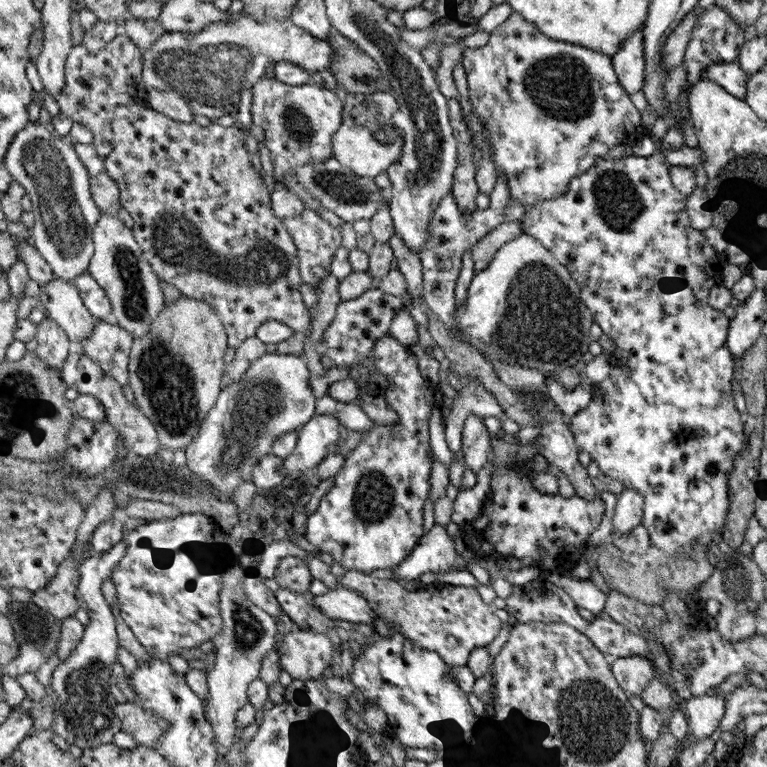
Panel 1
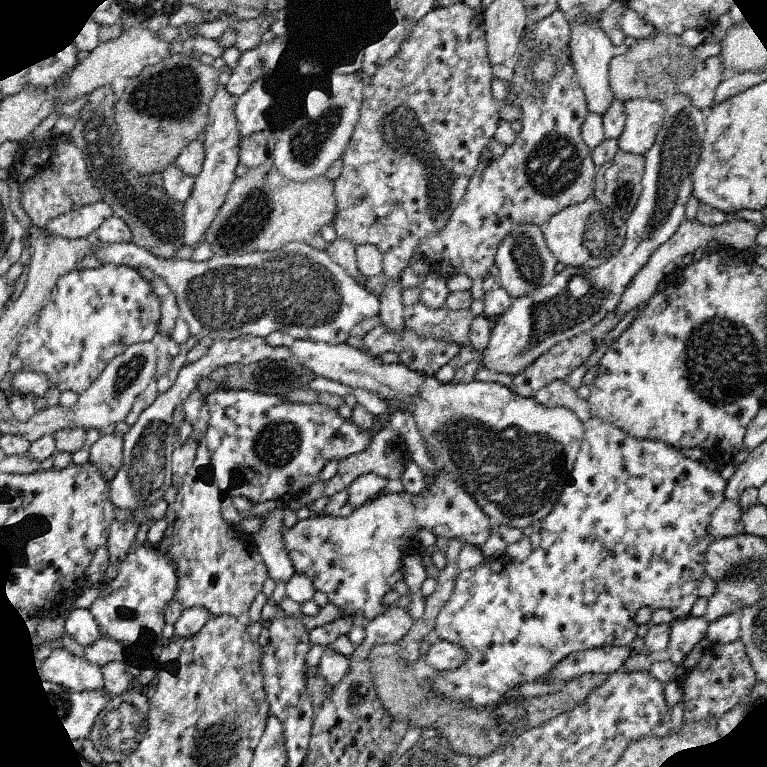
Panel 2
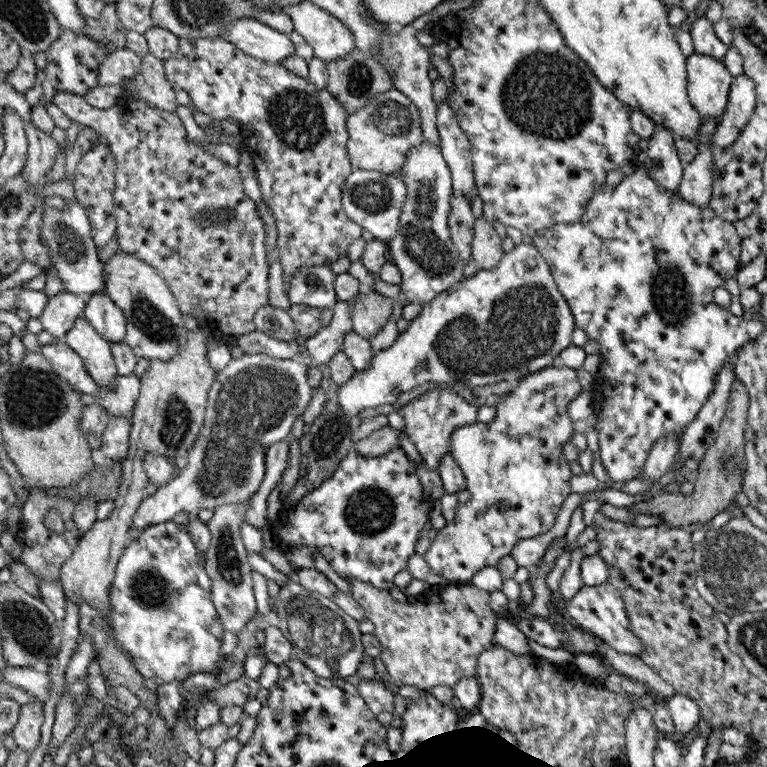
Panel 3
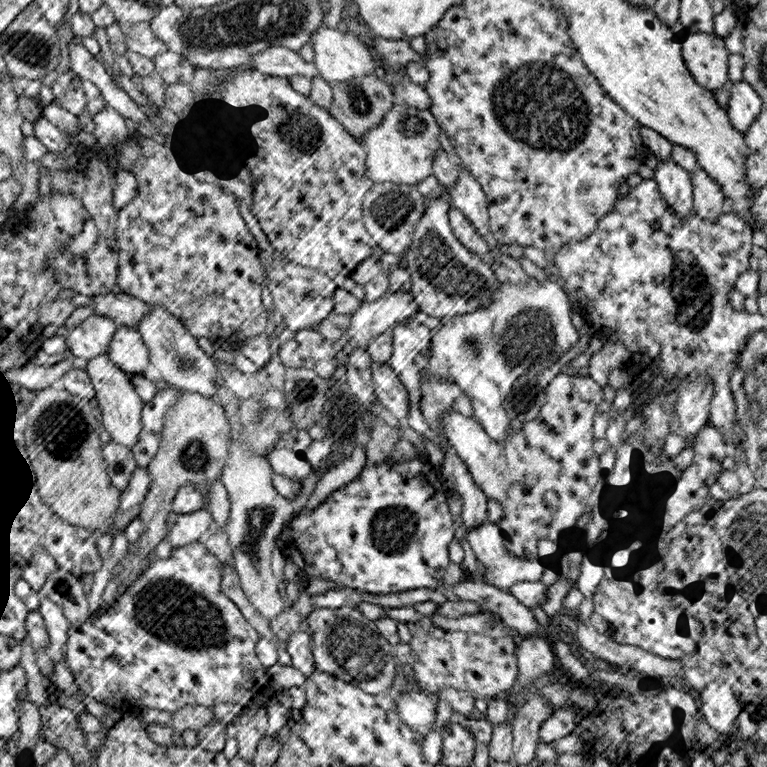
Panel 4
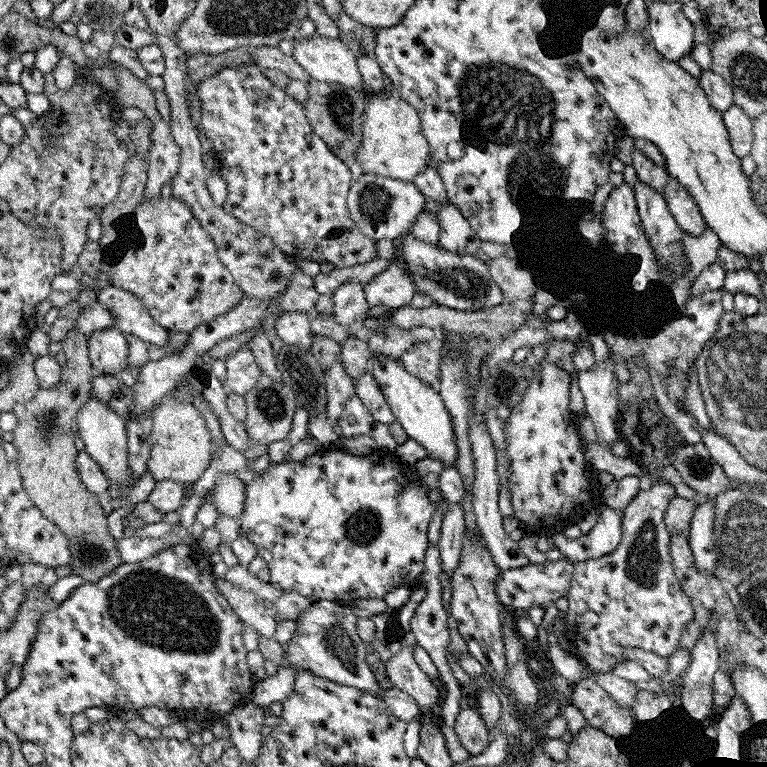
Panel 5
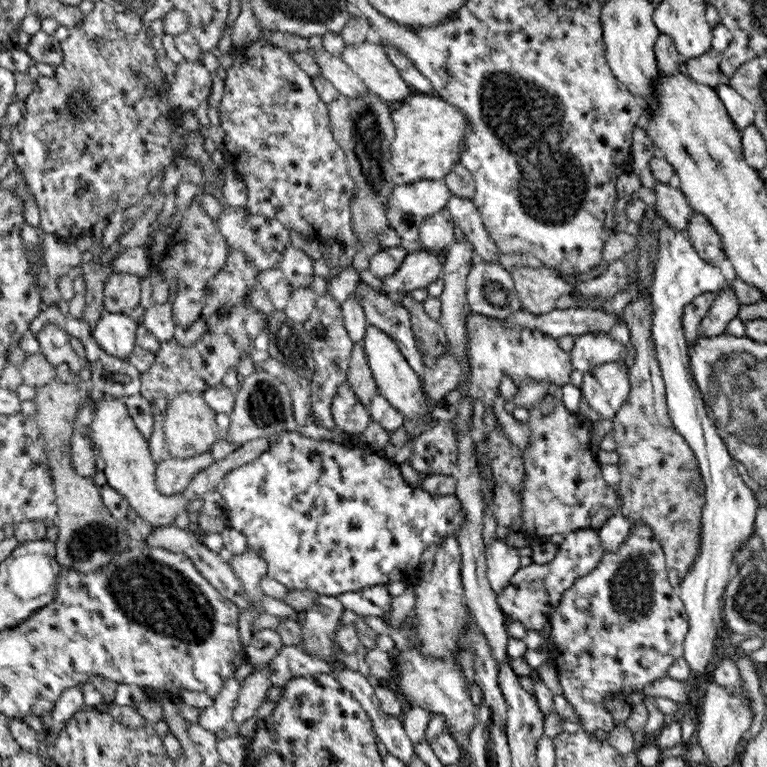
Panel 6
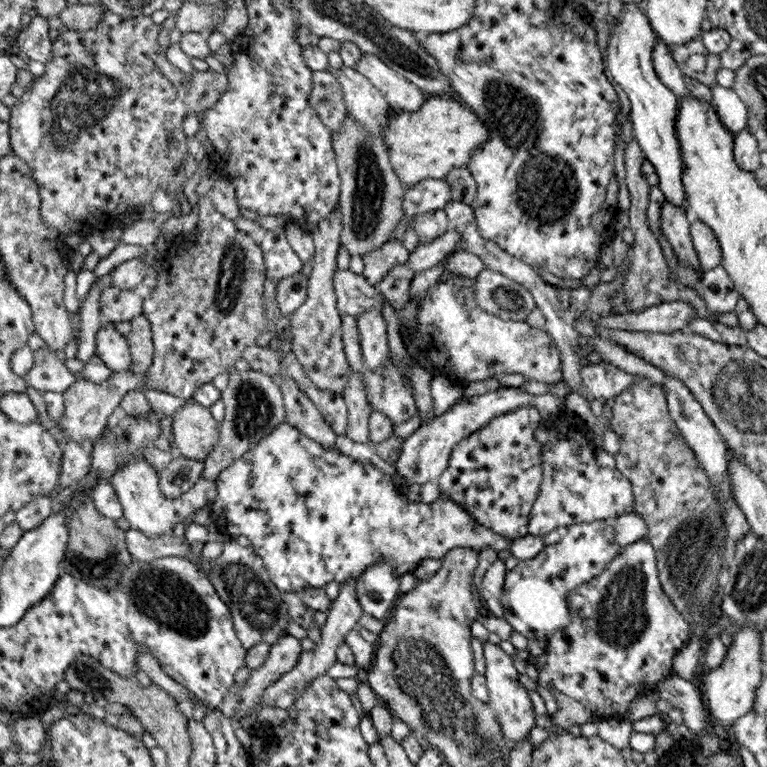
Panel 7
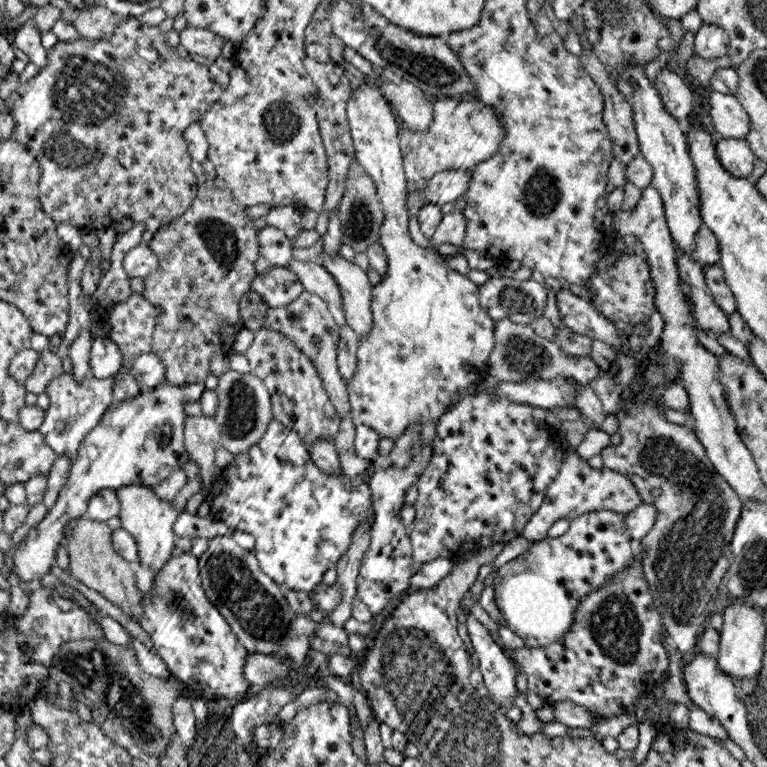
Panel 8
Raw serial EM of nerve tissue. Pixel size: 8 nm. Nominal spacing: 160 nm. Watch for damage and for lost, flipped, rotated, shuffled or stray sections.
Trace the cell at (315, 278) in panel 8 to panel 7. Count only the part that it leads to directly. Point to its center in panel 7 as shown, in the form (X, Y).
(355, 295)

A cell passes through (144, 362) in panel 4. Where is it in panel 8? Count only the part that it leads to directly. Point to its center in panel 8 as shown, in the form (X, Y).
(106, 360)

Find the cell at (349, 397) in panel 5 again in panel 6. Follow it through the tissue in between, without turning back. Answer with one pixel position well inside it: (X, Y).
(349, 416)

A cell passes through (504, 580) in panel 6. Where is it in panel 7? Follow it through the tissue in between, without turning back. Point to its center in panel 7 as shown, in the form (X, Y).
(493, 584)

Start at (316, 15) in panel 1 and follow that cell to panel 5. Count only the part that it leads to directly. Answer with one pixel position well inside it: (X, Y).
(328, 60)

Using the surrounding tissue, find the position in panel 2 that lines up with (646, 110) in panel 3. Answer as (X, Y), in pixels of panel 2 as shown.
(757, 448)

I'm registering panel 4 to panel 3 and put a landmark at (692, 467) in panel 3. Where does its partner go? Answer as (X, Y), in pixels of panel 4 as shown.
(714, 464)

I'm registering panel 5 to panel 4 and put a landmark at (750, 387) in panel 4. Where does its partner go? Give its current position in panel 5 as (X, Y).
(726, 375)

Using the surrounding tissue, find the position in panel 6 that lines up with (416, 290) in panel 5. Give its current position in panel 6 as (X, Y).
(428, 288)

